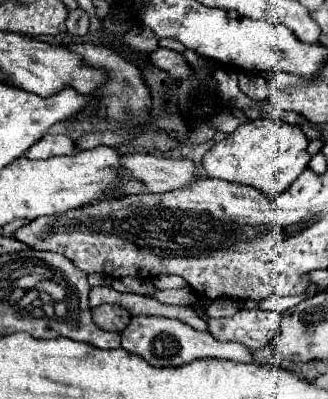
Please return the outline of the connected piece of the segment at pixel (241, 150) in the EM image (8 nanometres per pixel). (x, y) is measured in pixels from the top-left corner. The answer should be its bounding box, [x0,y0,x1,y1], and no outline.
[202,120,310,196]

